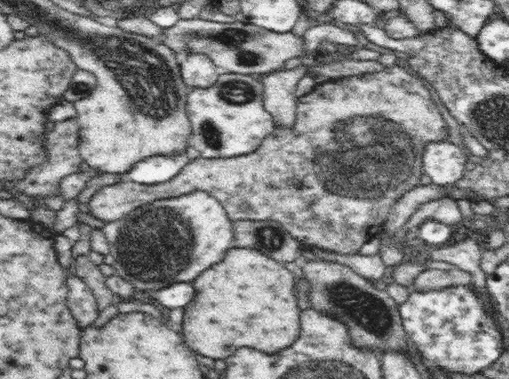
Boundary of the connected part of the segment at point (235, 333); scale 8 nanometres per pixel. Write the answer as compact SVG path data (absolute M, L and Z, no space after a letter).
M229 248L225 252L225 259L221 263L217 263L215 267L211 267L211 271L203 271L203 275L199 275L199 279L193 281L193 287L195 287L195 297L193 297L193 301L190 301L184 307L183 339L185 339L187 347L191 347L193 351L201 353L204 357L211 357L214 360L225 359L239 347L253 347L253 349L259 349L259 351L265 351L265 353L275 353L275 351L281 351L281 349L289 347L299 337L299 307L297 307L297 301L293 297L293 275L291 275L290 270L281 266L279 261L267 257L257 250L251 248Z

